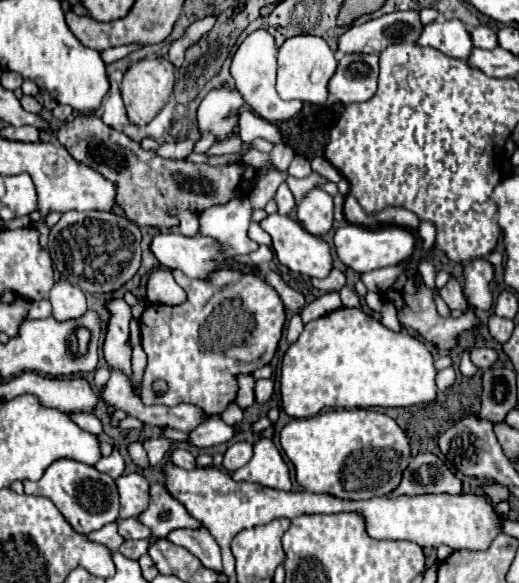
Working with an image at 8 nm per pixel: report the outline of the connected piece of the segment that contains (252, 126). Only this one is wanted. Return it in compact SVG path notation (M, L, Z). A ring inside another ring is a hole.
M244 111L240 115L240 137L242 137L244 145L248 145L248 147L256 137L264 137L264 139L272 141L274 145L282 143L282 135L280 135L278 127L268 123L266 119L256 117L252 111Z

